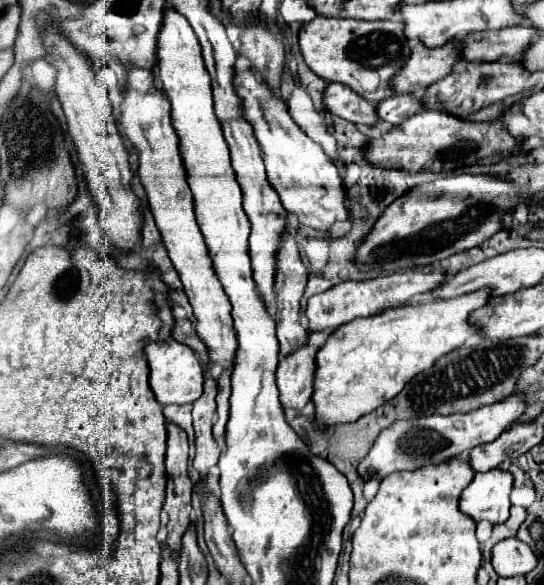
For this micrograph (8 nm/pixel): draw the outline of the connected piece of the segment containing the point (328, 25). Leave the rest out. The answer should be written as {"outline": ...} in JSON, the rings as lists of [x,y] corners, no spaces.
{"outline":[[[319,16],[307,22],[299,32],[299,44],[307,66],[325,82],[341,82],[351,86],[357,94],[367,98],[371,104],[395,94],[391,80],[407,64],[411,48],[403,34],[405,24],[397,20],[381,22],[359,22],[349,18],[325,18]]]}

